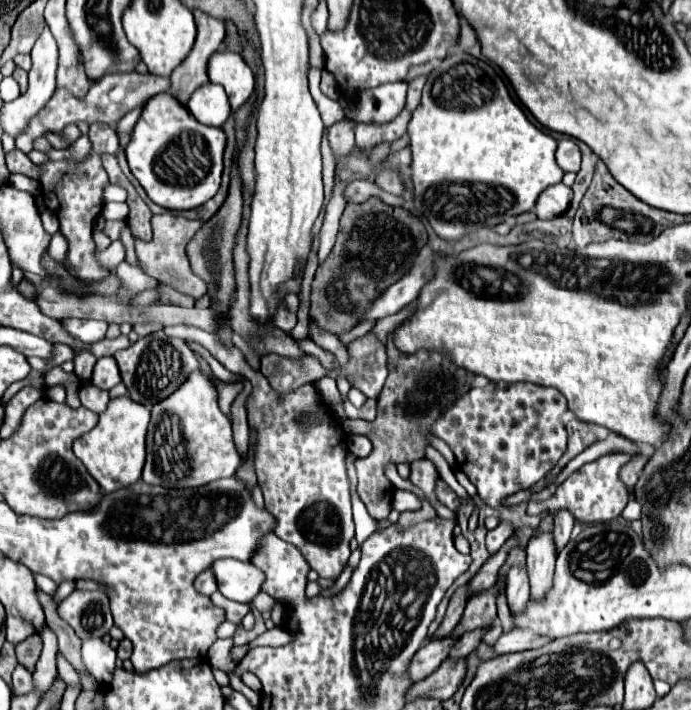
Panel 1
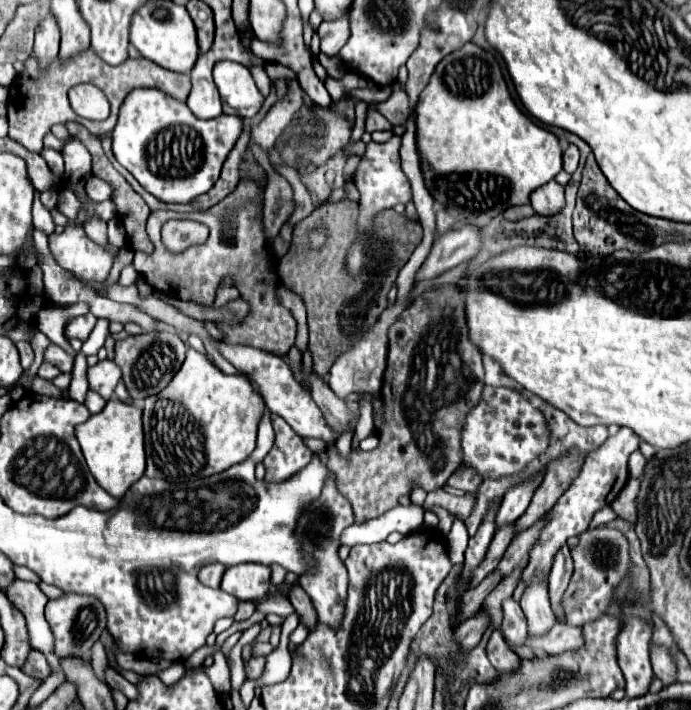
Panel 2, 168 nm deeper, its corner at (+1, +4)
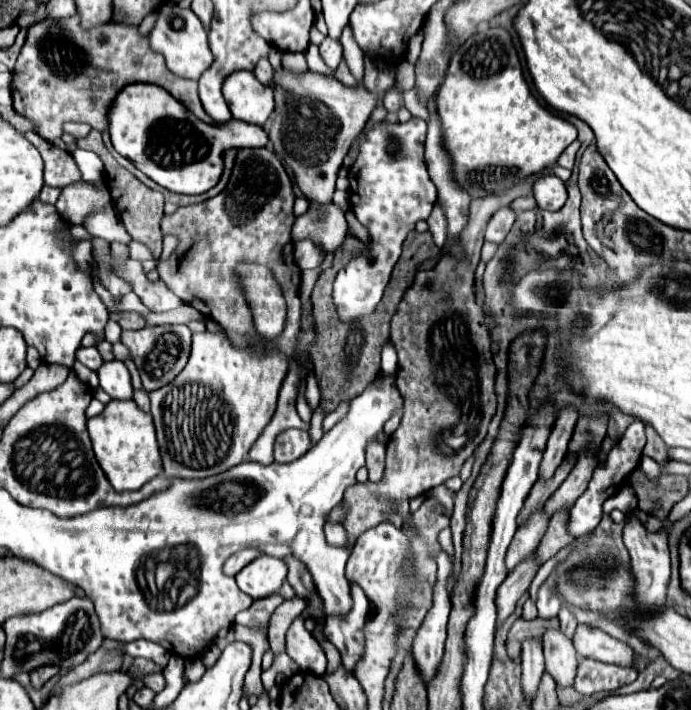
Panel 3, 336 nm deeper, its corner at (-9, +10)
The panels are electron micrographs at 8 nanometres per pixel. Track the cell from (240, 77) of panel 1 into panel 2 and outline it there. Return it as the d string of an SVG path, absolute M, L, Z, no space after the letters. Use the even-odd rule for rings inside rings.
M220 60L214 66L214 82L220 90L222 102L234 108L240 118L252 118L260 110L264 98L244 64Z

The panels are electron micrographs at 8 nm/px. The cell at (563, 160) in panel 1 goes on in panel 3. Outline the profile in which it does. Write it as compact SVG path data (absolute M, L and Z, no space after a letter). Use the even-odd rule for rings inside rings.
M576 140L576 142L572 142L572 144L562 152L562 156L558 158L558 164L560 164L560 166L564 166L564 168L568 168L568 170L572 170L578 148L580 148L580 142L578 142L578 140Z

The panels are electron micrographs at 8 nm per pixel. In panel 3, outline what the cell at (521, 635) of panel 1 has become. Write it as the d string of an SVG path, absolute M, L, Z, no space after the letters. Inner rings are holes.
M580 624L574 634L574 648L584 658L594 658L598 662L616 664L624 668L634 668L634 650L628 644L622 644L620 640L614 640L610 634L590 628L586 624Z

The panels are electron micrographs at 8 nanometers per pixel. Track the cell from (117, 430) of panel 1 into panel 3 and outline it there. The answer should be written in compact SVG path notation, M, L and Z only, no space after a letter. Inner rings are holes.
M112 400L100 416L88 420L88 432L92 438L96 460L104 468L104 474L114 490L140 490L148 480L162 472L152 416L144 414L134 400Z

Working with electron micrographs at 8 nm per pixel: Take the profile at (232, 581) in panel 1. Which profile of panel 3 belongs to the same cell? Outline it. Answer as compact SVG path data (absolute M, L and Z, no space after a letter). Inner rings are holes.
M262 554L236 574L240 590L250 594L254 600L276 594L284 580L286 580L284 560L266 554Z

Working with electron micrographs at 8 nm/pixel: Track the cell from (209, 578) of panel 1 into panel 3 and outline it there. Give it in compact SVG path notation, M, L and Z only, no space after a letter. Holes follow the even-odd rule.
M242 550L242 552L236 552L234 556L230 556L228 558L228 562L224 564L224 572L228 574L228 576L236 576L244 566L248 566L254 558L258 558L260 556L260 552L256 552L256 550Z

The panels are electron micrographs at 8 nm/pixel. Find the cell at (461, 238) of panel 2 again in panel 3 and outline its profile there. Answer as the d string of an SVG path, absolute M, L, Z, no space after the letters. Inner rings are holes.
M500 208L500 210L492 216L492 220L488 222L486 240L500 244L500 242L506 238L506 234L510 232L514 220L516 220L516 212L514 212L512 208Z

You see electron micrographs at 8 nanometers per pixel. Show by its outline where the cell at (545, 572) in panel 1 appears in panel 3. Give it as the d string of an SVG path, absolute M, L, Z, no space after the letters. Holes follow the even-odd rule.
M560 630L544 632L544 658L546 672L554 678L554 682L562 688L572 686L578 668L578 656L572 642Z

